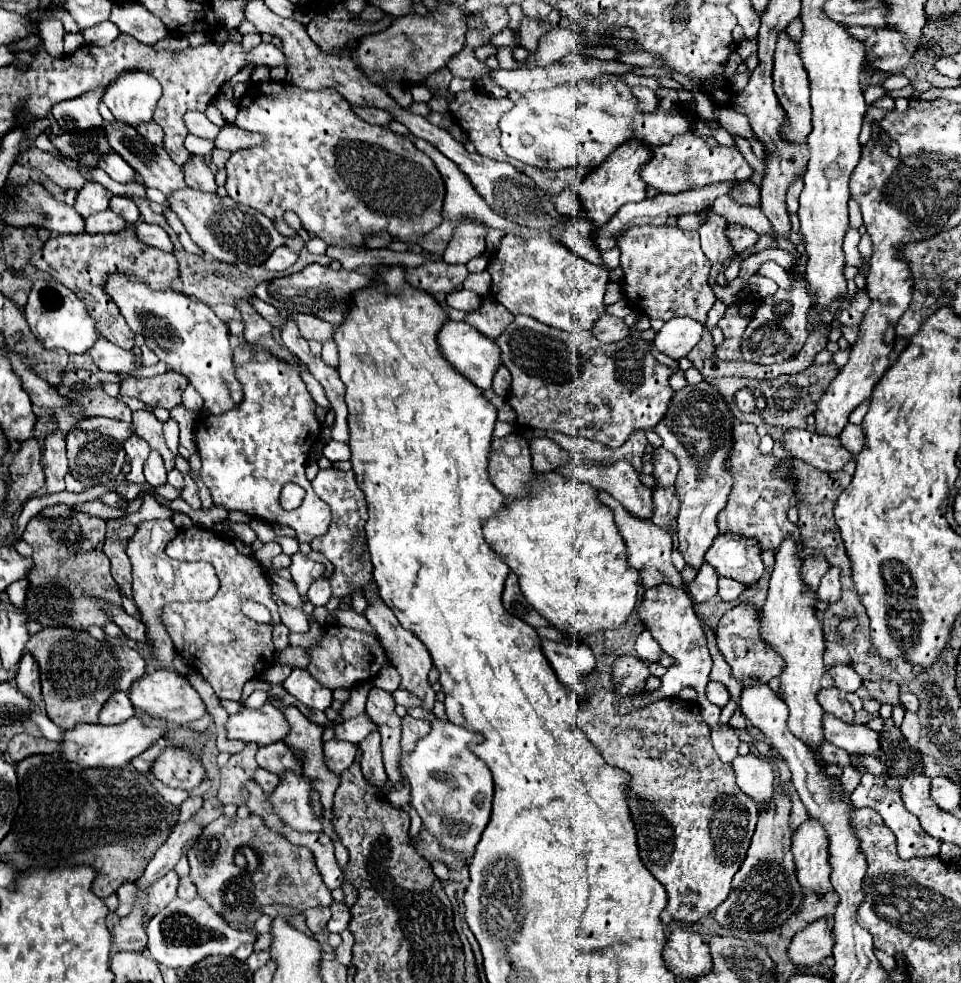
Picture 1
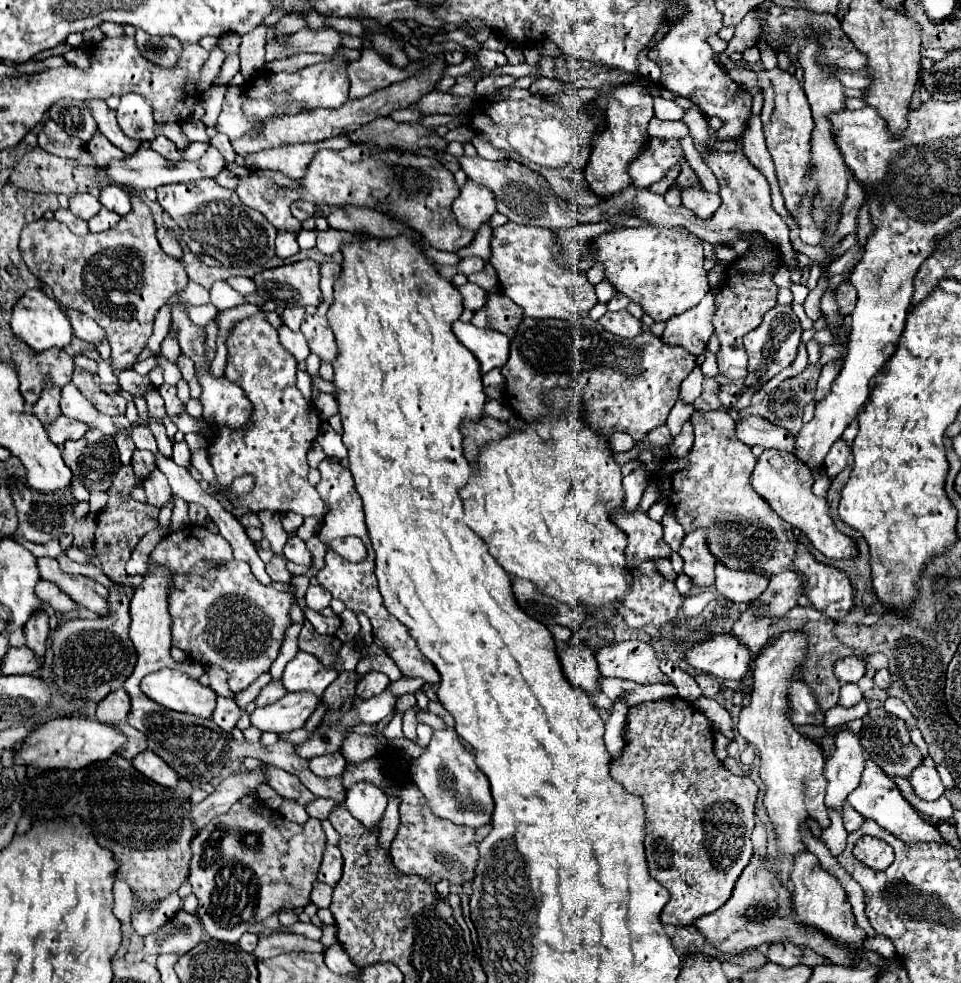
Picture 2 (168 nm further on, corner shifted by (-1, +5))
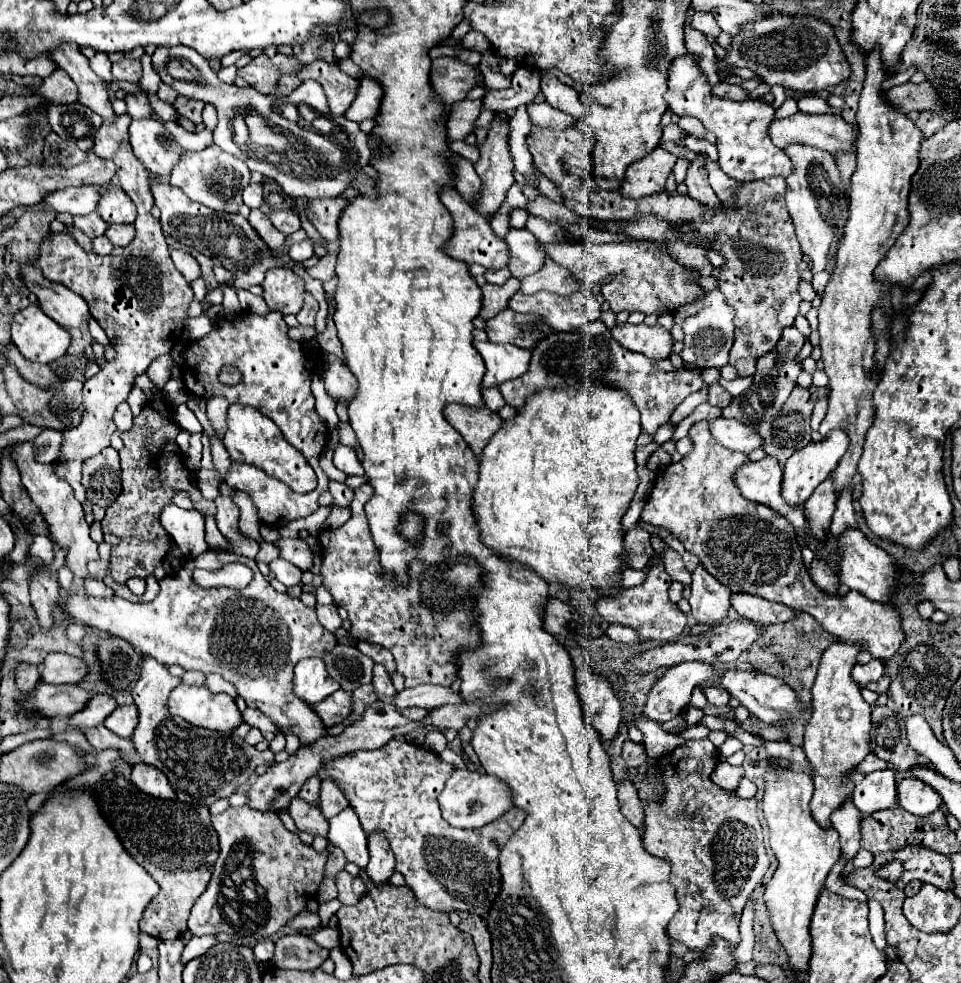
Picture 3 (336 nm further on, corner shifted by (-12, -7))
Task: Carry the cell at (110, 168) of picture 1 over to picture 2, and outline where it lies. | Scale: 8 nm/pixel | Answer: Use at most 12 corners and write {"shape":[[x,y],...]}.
{"shape":[[101,132],[89,140],[87,152],[103,168],[123,154]]}

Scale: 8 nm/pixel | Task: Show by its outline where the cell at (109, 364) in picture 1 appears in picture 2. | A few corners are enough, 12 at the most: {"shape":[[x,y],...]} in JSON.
{"shape":[[67,310],[77,338],[97,344],[107,340],[89,316]]}

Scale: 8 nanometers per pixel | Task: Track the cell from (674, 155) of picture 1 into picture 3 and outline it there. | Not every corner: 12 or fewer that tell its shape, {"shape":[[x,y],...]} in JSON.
{"shape":[[656,146],[630,164],[620,184],[624,198],[664,190],[676,156]]}

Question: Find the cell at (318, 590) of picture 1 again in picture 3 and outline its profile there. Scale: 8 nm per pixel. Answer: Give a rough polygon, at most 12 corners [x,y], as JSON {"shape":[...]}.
{"shape":[[334,604],[318,606],[320,624],[328,632],[342,626]]}

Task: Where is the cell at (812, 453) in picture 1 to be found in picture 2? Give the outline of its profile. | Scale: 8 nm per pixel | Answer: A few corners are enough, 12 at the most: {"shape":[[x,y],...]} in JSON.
{"shape":[[761,416],[737,422],[747,446],[795,452],[795,436]]}

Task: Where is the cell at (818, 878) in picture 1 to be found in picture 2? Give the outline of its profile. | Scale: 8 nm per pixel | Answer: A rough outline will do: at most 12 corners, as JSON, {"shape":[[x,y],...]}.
{"shape":[[807,848],[793,864],[799,922],[861,948],[843,886]]}

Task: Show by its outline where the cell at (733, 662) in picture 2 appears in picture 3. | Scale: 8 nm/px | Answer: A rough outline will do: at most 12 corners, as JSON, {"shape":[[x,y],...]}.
{"shape":[[704,662],[670,666],[650,688],[644,716],[676,718],[694,686],[714,676]]}

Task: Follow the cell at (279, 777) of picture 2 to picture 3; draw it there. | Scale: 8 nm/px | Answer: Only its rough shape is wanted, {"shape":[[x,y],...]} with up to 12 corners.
{"shape":[[294,798],[288,814],[300,832],[326,838],[328,820],[316,806]]}

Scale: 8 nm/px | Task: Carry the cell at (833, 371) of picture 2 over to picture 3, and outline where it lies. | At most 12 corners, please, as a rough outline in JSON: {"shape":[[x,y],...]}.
{"shape":[[820,398],[810,420],[812,430],[818,430],[826,416],[828,398]]}

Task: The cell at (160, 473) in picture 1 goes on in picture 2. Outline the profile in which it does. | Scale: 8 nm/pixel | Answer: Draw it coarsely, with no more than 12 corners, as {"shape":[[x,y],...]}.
{"shape":[[155,468],[145,480],[147,502],[171,498],[167,476]]}

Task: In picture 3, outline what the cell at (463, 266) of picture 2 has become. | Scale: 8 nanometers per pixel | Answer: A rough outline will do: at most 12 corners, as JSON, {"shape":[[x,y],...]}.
{"shape":[[508,268],[488,270],[484,276],[490,284],[500,286],[510,278]]}

